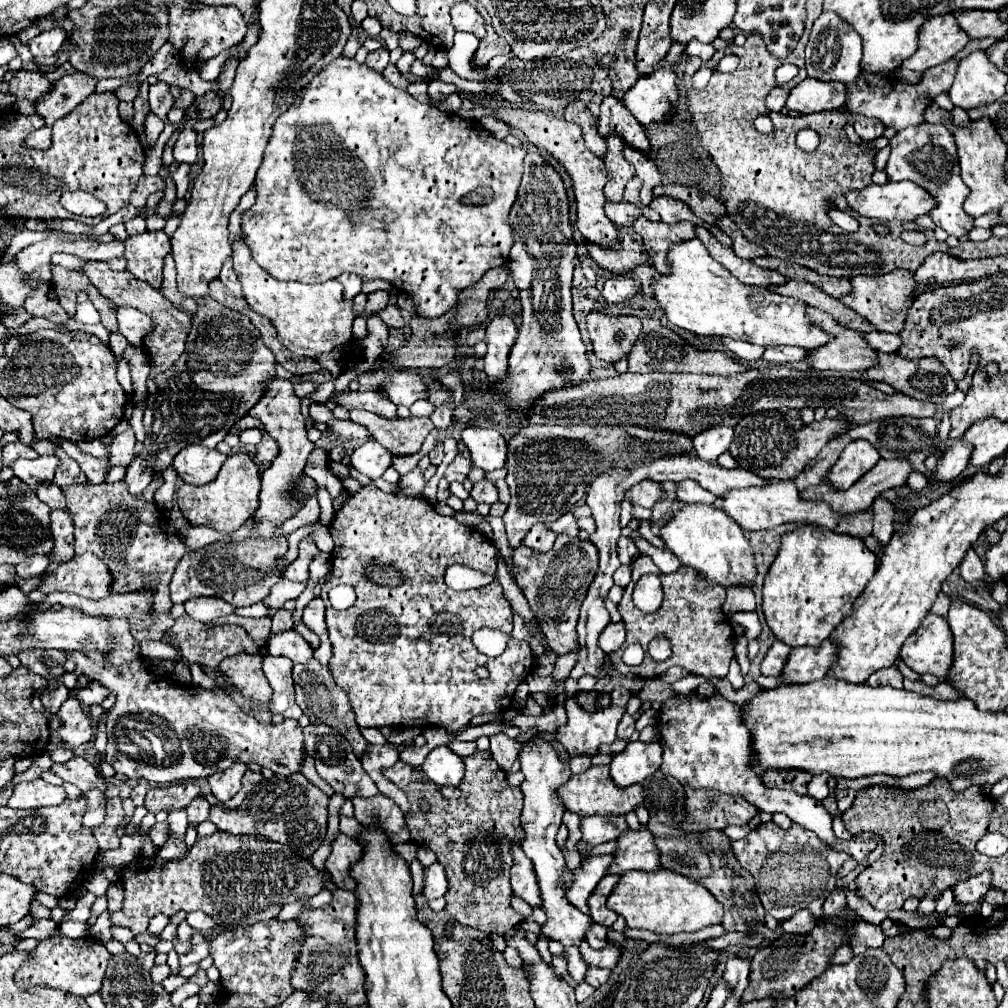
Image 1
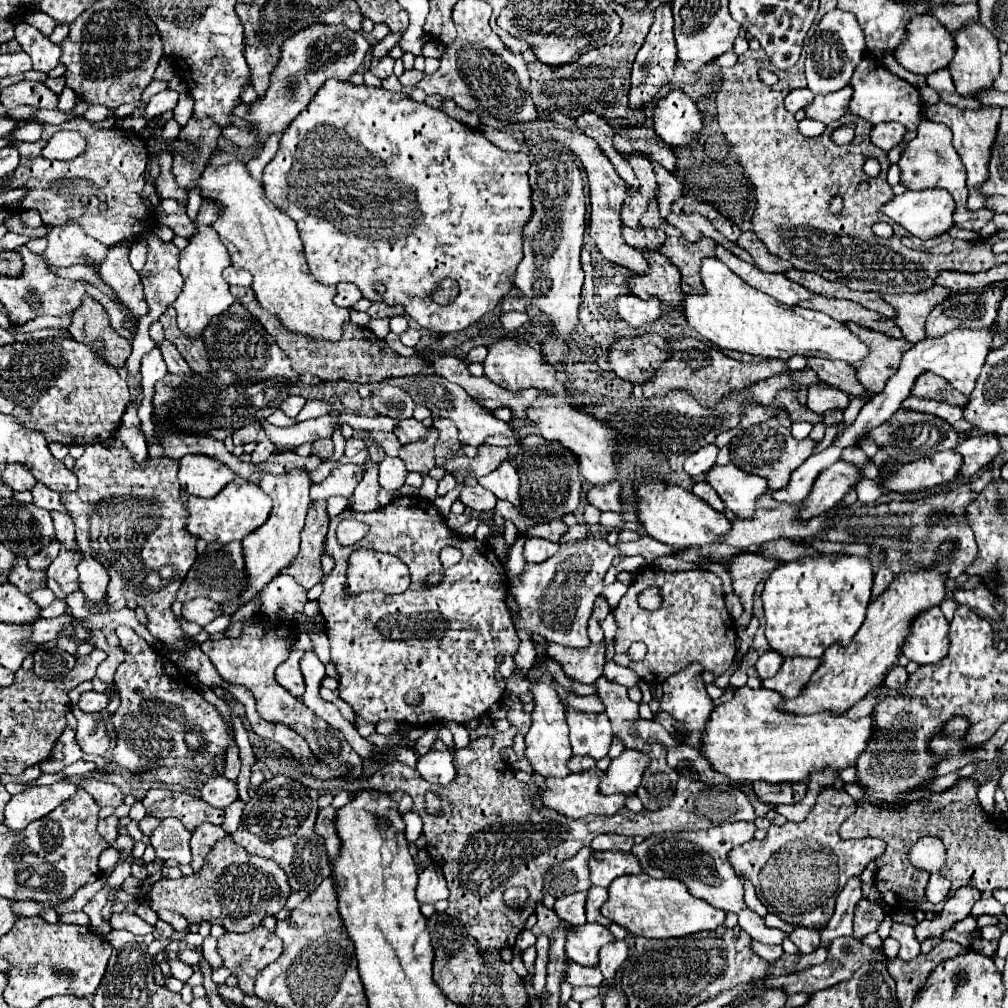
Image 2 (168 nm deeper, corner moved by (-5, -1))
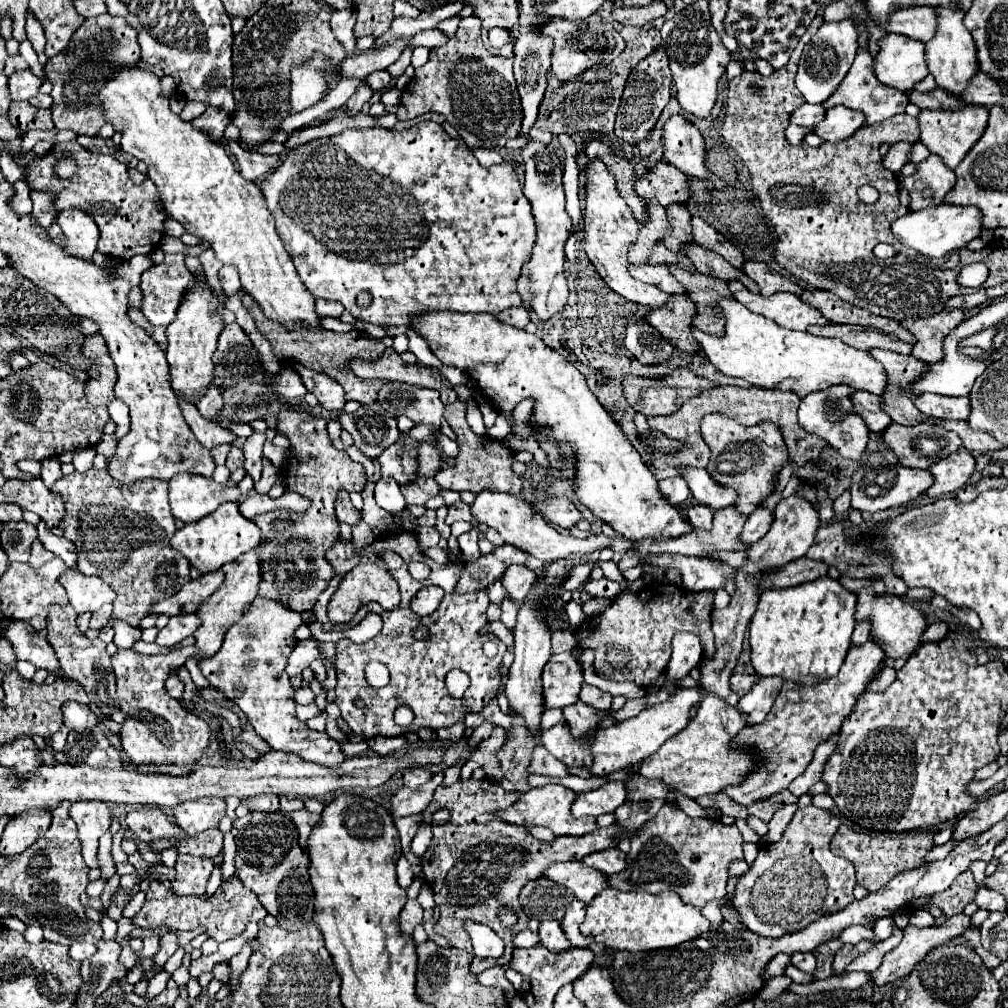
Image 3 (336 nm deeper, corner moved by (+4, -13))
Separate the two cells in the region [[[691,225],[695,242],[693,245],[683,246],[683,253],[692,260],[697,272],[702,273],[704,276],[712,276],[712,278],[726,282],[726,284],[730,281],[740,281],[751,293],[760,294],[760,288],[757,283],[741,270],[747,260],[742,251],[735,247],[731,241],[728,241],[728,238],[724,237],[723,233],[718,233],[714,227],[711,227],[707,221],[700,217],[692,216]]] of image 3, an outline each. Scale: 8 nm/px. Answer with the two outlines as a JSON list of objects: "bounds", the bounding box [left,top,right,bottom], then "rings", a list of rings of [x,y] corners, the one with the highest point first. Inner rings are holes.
[{"bounds":[691,216,747,270],"rings":[[[692,216],[691,225],[695,242],[699,242],[702,247],[720,255],[732,267],[740,270],[743,268],[747,259],[738,247],[735,247],[727,237],[724,237],[723,233],[718,233],[707,221],[697,216]]]},{"bounds":[683,242,760,294],"rings":[[[699,242],[683,246],[683,253],[692,260],[697,272],[702,273],[704,276],[712,276],[712,278],[726,282],[726,284],[730,281],[740,281],[751,293],[760,294],[757,283],[750,279],[744,271],[732,267],[728,261],[725,261],[724,258],[713,251],[702,247]]]}]

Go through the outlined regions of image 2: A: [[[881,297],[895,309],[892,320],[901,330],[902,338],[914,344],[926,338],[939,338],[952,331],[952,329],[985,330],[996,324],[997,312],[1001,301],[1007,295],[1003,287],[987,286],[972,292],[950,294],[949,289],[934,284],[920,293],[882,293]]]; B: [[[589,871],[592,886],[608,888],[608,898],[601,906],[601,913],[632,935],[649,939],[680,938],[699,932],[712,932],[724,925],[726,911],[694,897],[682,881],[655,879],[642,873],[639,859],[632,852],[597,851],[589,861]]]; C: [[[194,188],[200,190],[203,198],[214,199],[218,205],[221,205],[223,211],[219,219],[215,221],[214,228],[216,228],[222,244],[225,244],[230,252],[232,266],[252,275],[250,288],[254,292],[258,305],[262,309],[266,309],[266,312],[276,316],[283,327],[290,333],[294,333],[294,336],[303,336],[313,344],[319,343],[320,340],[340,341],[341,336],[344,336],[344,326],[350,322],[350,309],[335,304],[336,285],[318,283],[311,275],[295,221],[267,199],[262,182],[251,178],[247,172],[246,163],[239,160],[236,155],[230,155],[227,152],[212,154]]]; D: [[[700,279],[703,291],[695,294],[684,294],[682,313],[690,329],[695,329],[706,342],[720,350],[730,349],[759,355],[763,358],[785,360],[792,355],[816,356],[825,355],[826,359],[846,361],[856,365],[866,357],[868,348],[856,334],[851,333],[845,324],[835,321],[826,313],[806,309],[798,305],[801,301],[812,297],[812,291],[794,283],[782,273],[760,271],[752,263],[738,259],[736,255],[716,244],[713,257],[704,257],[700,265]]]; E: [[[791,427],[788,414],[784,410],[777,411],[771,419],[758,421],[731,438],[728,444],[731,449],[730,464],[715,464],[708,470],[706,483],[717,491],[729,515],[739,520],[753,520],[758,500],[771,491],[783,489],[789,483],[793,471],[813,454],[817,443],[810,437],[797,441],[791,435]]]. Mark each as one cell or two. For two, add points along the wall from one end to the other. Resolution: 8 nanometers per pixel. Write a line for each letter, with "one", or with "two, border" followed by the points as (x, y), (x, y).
A: two, border (949, 293), (925, 317), (923, 328), (926, 337)
B: two, border (641, 873), (621, 874), (608, 887)
C: one
D: two, border (714, 256), (751, 286), (785, 304), (797, 305)
E: two, border (731, 462), (745, 472), (759, 474), (767, 482), (771, 490)

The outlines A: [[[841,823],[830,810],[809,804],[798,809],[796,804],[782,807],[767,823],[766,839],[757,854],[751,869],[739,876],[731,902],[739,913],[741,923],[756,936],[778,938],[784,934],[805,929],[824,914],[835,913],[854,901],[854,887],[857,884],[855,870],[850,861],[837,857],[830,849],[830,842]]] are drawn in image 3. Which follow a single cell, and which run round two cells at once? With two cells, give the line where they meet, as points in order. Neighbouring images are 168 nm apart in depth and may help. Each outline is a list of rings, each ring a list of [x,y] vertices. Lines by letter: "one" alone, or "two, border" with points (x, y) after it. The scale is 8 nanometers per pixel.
A: two, border (797, 808), (786, 823), (787, 826), (780, 838), (775, 842), (764, 843)

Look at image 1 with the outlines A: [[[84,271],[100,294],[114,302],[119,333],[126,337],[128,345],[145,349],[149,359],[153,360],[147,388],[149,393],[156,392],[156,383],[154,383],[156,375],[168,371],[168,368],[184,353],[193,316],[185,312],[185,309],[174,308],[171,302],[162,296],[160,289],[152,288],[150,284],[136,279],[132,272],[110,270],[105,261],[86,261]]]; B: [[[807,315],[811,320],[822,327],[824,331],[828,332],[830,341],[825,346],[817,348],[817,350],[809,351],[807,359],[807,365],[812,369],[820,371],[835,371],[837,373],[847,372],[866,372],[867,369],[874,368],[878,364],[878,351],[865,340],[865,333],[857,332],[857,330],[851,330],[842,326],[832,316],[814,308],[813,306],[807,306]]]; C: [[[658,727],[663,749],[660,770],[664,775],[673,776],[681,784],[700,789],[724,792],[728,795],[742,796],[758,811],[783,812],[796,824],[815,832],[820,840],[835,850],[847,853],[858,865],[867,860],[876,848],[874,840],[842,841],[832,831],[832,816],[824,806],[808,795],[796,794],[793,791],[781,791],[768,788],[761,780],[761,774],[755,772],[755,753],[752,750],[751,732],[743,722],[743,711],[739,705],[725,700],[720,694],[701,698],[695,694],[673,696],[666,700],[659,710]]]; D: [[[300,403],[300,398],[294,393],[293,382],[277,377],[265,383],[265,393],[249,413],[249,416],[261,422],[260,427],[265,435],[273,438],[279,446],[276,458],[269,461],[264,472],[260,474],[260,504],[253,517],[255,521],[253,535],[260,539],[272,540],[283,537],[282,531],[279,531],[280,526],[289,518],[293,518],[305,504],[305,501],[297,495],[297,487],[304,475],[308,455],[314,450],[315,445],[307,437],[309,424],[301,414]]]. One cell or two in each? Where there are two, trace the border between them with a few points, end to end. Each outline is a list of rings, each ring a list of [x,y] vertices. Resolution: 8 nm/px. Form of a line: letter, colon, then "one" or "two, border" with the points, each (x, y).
A: two, border (115, 305), (125, 304), (134, 307), (151, 319), (153, 328), (144, 338), (143, 348)
B: one
C: one
D: one

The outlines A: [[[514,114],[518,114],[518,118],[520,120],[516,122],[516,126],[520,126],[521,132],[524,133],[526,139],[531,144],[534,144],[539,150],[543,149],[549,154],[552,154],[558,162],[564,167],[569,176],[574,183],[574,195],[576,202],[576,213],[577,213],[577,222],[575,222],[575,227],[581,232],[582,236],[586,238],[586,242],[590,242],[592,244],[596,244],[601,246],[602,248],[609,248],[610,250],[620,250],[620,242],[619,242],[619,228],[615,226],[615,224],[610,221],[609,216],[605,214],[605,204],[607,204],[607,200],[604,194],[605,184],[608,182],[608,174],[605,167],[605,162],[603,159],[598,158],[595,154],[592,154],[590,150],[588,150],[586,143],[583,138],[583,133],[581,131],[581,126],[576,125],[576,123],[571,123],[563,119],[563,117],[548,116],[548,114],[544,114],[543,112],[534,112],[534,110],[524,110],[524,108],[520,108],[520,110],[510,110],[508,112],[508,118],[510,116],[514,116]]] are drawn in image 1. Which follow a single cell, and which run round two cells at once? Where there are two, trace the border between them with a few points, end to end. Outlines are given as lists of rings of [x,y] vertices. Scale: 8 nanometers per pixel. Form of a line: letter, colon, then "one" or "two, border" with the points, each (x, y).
A: one

